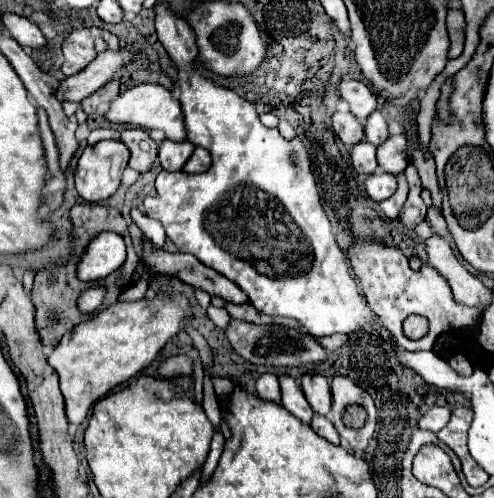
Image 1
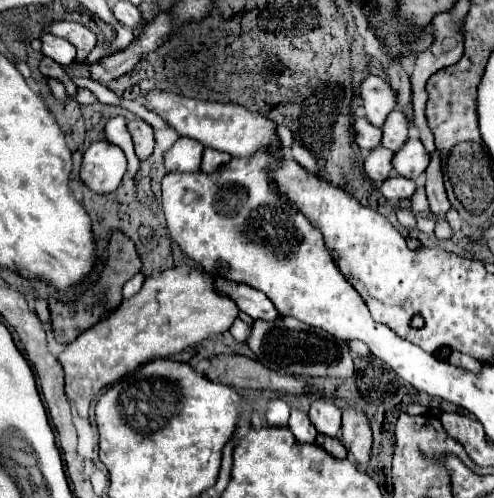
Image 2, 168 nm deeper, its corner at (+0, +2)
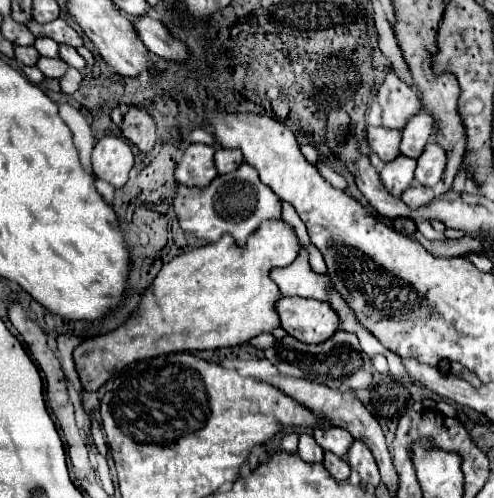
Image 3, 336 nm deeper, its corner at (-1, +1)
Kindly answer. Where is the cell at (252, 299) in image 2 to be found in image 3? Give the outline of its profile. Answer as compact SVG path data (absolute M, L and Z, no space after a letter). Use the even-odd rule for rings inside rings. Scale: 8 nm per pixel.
M281 297L275 303L281 327L303 343L319 343L337 331L337 313L315 299Z

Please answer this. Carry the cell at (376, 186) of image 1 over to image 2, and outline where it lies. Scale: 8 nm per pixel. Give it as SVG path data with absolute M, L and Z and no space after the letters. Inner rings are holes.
M390 176L388 180L384 180L380 190L382 190L384 198L388 198L388 200L402 200L402 198L412 198L416 188L418 188L418 184L410 178Z

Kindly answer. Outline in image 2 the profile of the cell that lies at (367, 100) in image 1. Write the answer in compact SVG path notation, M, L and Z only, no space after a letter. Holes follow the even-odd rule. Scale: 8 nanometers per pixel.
M368 76L362 82L360 98L368 122L372 122L374 126L382 126L388 114L396 108L396 90L380 76Z

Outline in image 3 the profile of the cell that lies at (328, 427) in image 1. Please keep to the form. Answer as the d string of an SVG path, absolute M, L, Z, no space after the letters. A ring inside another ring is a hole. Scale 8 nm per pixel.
M325 451L325 457L323 457L323 465L327 467L327 471L337 479L337 481L341 481L341 479L347 479L349 477L349 473L351 473L351 467L349 467L349 463L345 461L345 459L341 459L339 455L335 455L335 453L331 453L331 451Z

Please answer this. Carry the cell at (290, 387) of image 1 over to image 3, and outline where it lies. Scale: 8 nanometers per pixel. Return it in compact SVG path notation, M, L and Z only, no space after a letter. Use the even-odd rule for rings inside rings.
M307 433L299 435L299 455L303 457L303 461L323 461L323 449L315 443L315 439Z

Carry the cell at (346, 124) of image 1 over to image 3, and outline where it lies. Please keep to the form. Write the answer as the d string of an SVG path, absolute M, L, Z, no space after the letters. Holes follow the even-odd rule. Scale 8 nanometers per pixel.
M367 125L367 141L371 151L375 151L381 161L391 161L399 155L399 131L395 129Z

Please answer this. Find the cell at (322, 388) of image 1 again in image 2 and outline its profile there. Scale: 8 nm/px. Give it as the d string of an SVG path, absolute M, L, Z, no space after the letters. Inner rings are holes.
M316 400L314 406L308 412L310 422L314 424L314 428L318 430L318 434L326 434L330 438L338 438L340 436L340 428L342 428L342 412L324 402L324 400Z

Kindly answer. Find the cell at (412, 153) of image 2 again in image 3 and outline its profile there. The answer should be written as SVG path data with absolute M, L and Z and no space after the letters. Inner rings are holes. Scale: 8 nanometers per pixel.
M429 143L429 145L425 145L423 153L417 157L415 181L419 181L421 185L427 185L427 187L433 187L435 183L441 181L443 167L445 167L445 151L439 145Z

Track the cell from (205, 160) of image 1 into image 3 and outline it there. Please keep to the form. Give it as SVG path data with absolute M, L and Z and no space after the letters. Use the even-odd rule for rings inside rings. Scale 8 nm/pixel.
M217 149L215 151L215 169L219 175L235 171L243 163L243 155L239 149Z

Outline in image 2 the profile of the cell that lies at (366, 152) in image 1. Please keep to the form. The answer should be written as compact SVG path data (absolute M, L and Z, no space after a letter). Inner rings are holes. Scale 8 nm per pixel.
M378 146L376 150L372 150L370 156L364 162L364 170L366 170L368 178L374 180L374 182L386 180L392 172L392 166L390 166L392 158L394 158L394 152L386 150L384 146Z

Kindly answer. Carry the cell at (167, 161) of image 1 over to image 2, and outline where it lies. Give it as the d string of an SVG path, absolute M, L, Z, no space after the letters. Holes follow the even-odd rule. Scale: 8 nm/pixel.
M178 138L166 152L164 164L168 172L198 172L204 146L192 138Z

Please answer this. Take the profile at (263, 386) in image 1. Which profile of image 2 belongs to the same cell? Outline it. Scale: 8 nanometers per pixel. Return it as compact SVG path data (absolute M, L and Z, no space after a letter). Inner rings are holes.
M274 400L270 406L268 406L268 424L274 426L274 428L288 428L288 418L290 418L290 408L280 402L280 400Z

